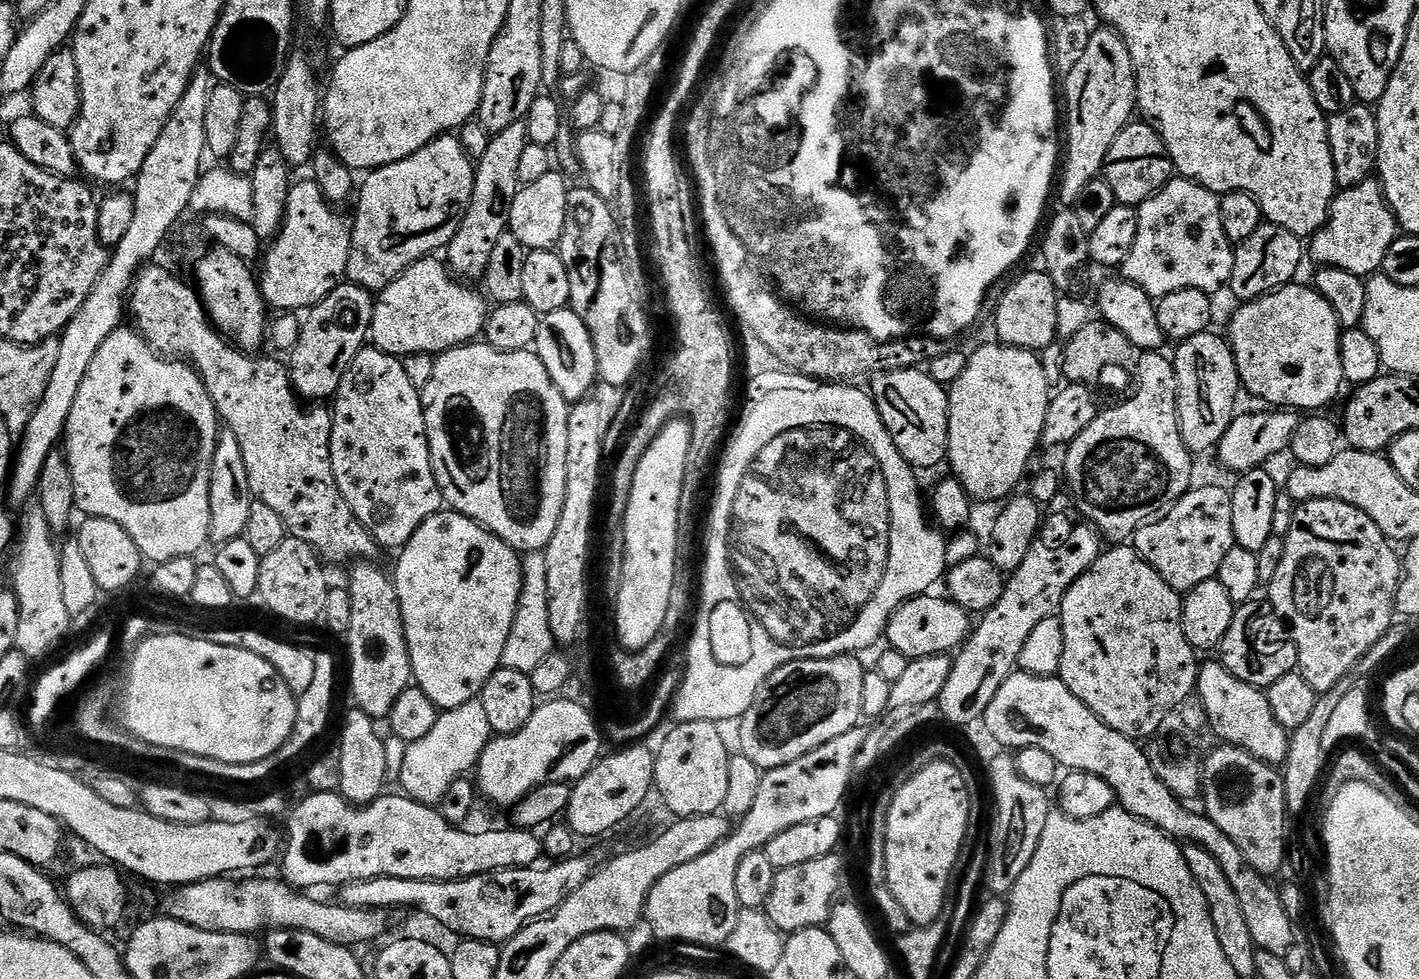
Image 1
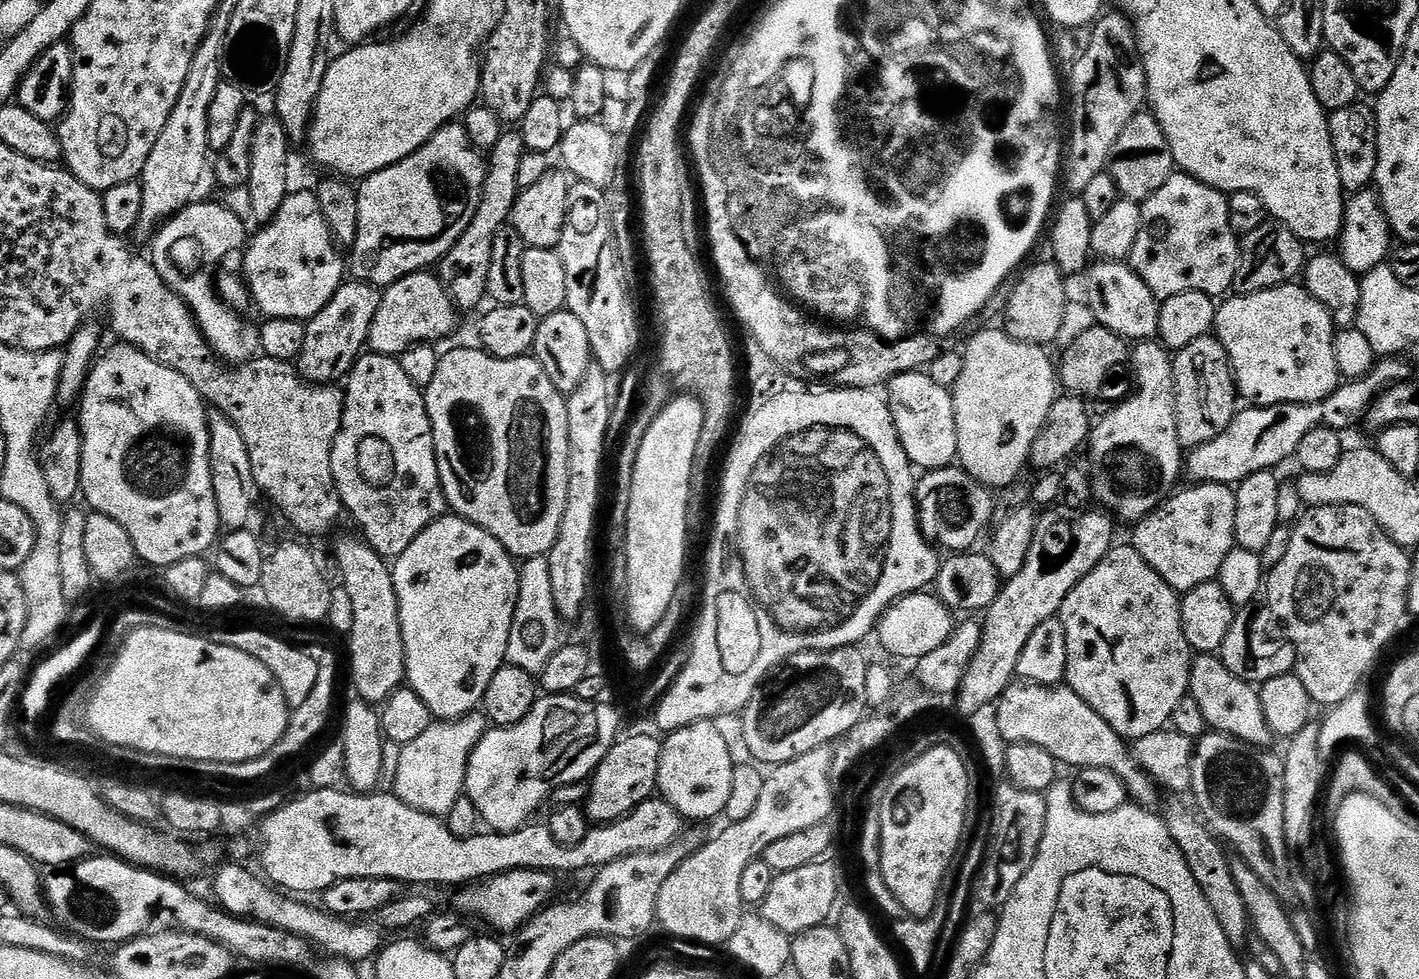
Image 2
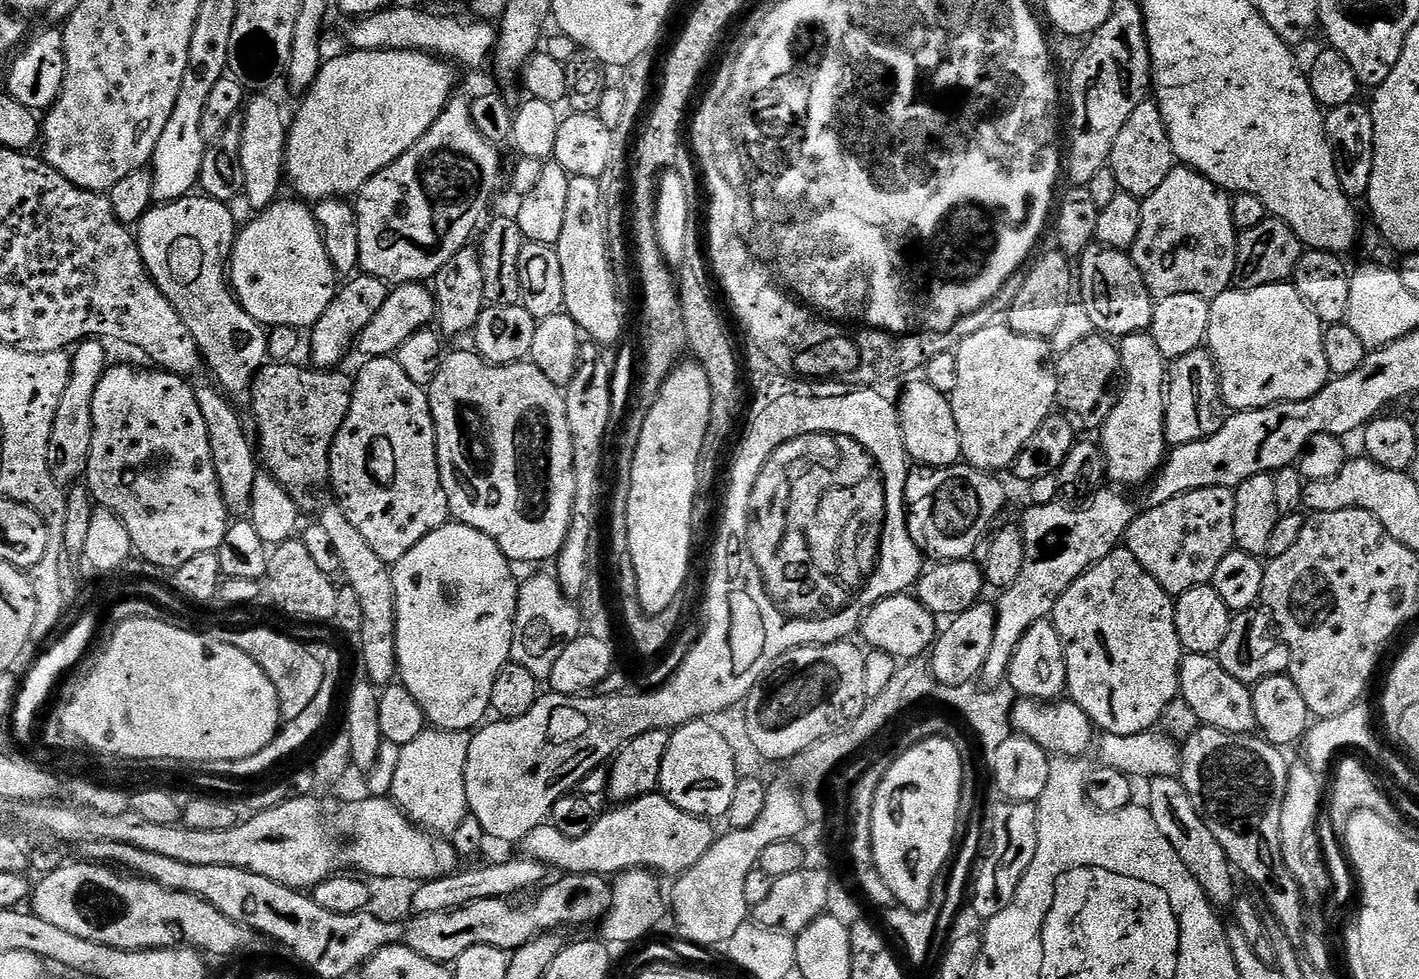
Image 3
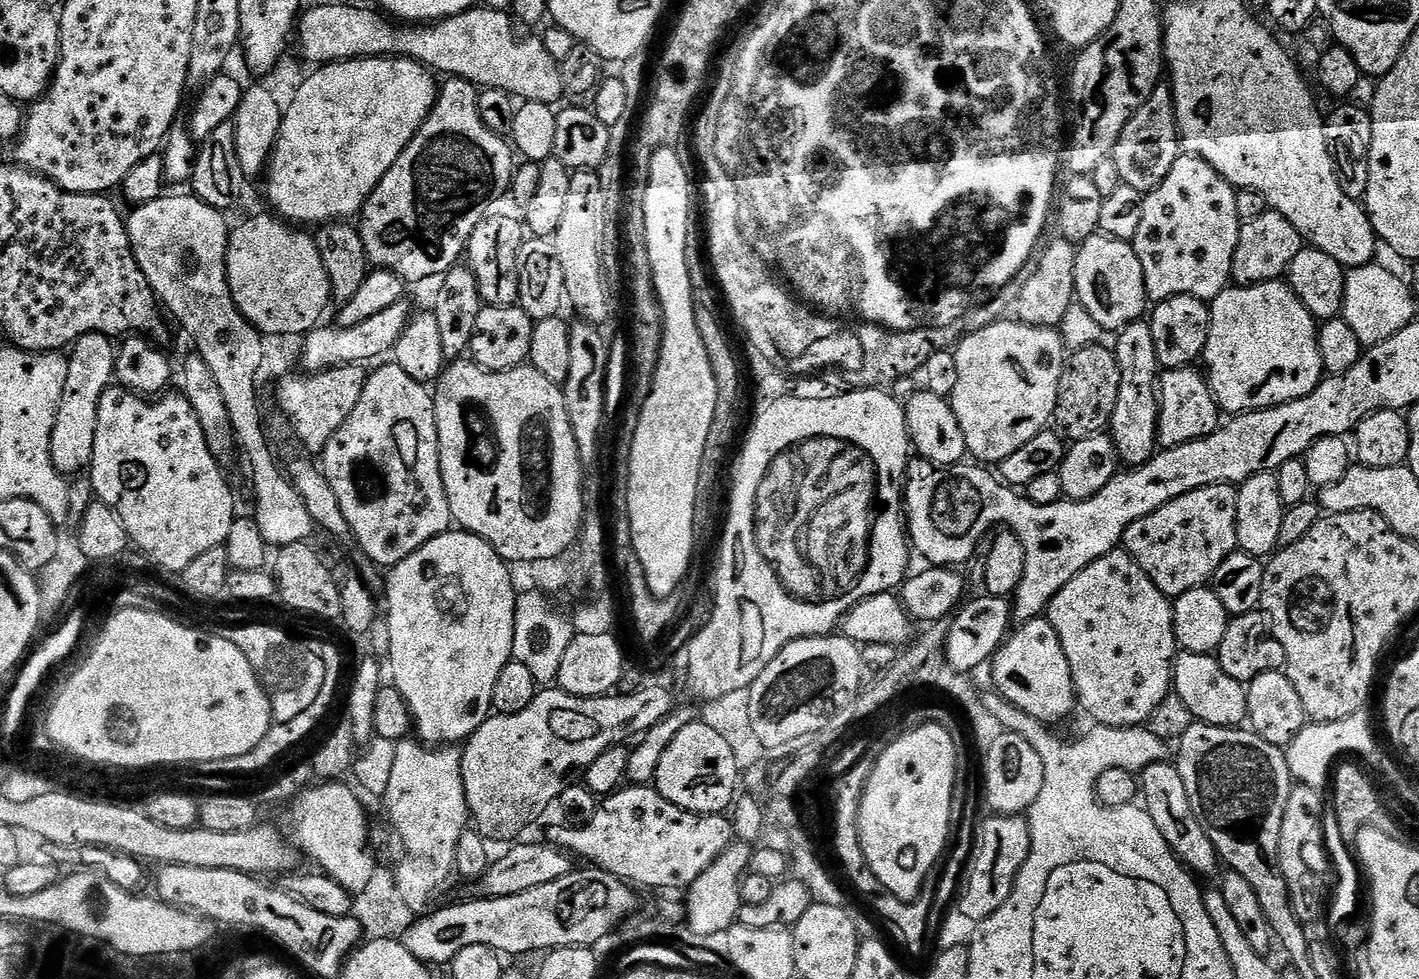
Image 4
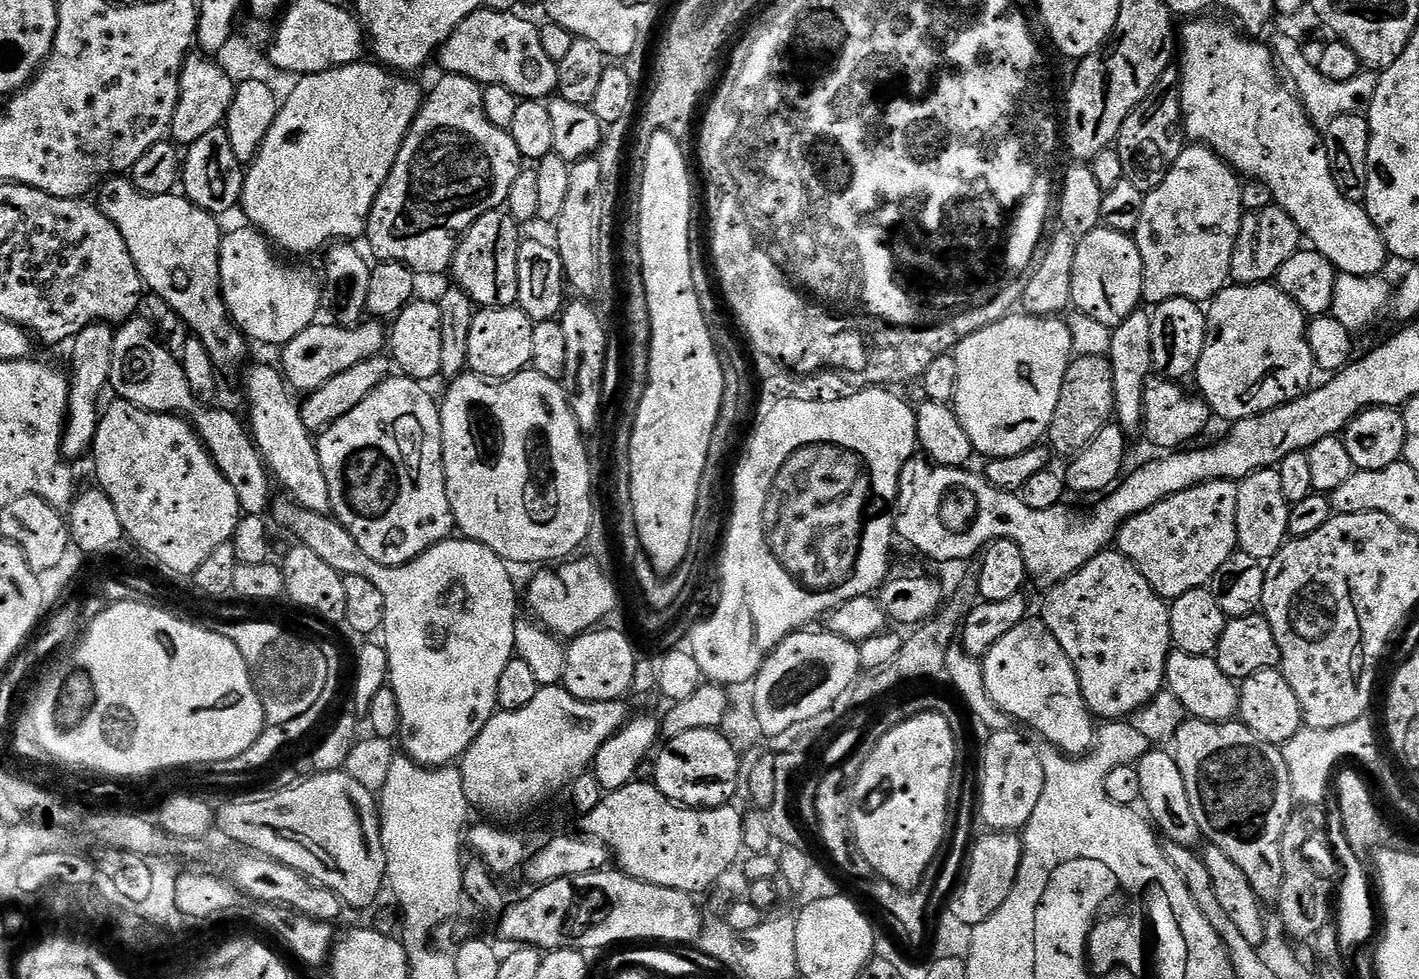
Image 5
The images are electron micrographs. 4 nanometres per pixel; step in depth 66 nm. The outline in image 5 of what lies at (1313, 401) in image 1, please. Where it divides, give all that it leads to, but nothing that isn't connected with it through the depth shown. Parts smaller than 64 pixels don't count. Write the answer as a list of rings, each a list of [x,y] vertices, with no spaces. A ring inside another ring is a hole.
[[[1275,283],[1225,286],[1217,296],[1212,297],[1206,315],[1208,337],[1194,381],[1200,387],[1199,395],[1215,415],[1217,412],[1227,422],[1245,420],[1280,404],[1289,404],[1313,387],[1312,372],[1317,371],[1317,366],[1312,361],[1308,345],[1308,320],[1304,311]]]

